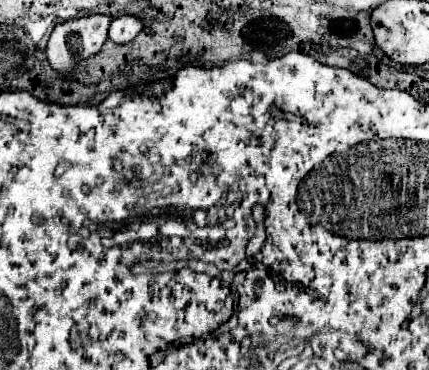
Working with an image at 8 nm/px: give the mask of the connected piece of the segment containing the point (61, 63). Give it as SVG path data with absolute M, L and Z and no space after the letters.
M85 16L59 24L47 42L47 60L63 76L75 76L79 62L101 52L107 40L109 16Z

